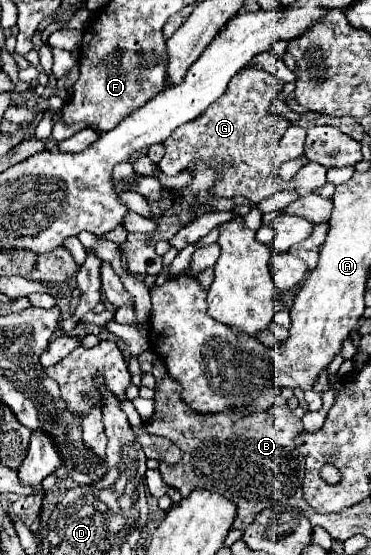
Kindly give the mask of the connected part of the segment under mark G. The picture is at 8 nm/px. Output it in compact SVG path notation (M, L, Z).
M244 68L232 80L224 96L216 100L200 118L182 124L172 132L172 136L164 142L166 154L160 162L160 170L168 176L178 174L188 168L192 160L208 160L208 164L218 164L220 160L234 164L230 170L220 176L216 182L216 196L232 198L246 196L252 204L276 194L278 190L296 190L300 196L312 194L316 188L326 182L326 168L320 164L304 166L290 182L284 182L278 176L278 164L274 160L276 144L288 130L288 120L282 116L272 116L268 112L274 96L284 88L284 82L276 80L270 72L258 68Z

